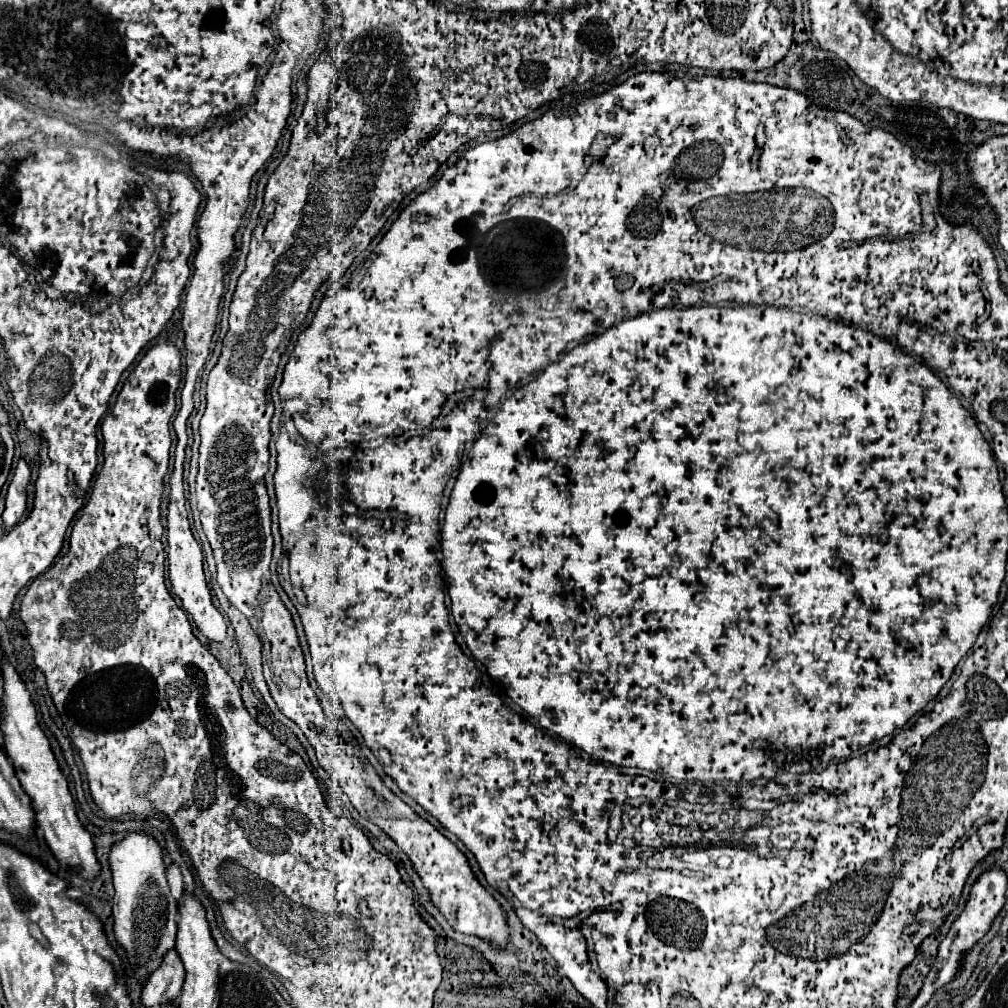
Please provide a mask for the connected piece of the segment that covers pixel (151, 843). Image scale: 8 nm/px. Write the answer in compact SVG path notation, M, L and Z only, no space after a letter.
M131 832L111 846L109 866L115 886L115 938L125 948L135 974L145 982L147 976L159 968L163 954L175 946L177 934L177 902L165 878L163 850L149 832Z

